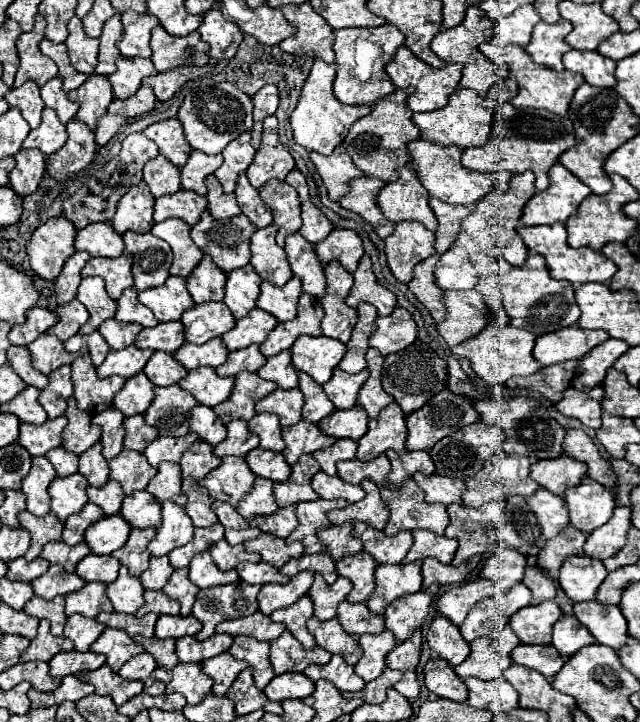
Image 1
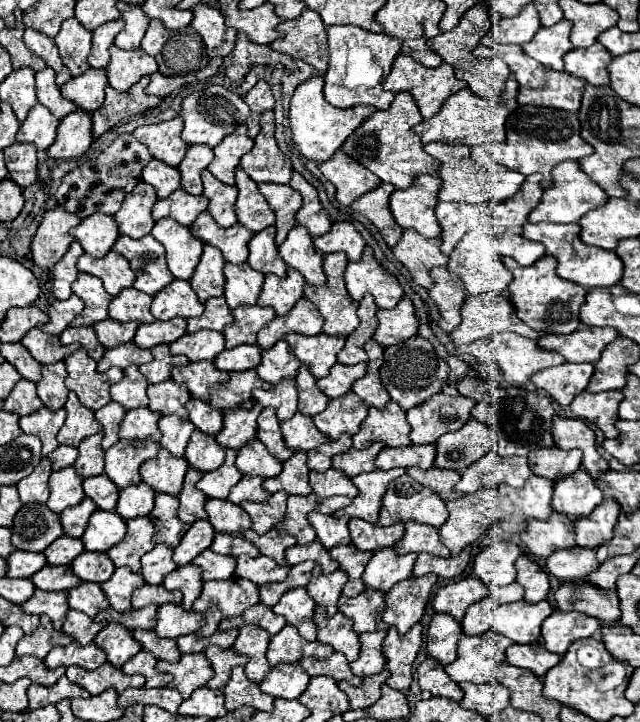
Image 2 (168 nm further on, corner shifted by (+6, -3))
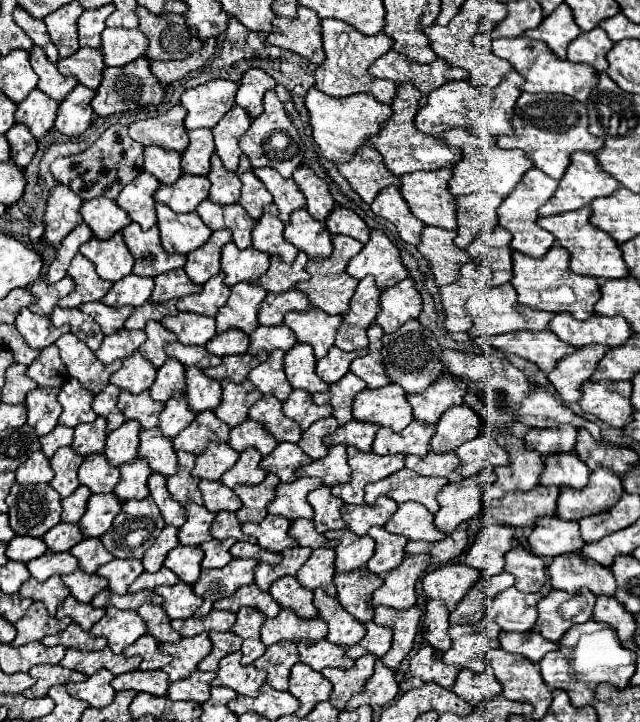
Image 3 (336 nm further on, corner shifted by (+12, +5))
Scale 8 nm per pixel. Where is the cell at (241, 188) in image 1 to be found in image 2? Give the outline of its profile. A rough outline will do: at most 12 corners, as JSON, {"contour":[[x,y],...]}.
{"contour":[[236,169],[238,223],[254,233],[274,225],[258,185]]}

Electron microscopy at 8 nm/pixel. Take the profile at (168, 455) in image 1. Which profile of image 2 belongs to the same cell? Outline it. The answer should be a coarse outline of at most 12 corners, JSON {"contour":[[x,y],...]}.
{"contour":[[174,415],[160,419],[160,447],[182,457],[190,433],[188,419]]}

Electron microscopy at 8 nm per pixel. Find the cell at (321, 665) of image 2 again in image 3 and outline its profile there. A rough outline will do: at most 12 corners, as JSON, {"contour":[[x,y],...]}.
{"contour":[[298,643],[298,657],[314,671],[350,669],[354,661],[342,647]]}

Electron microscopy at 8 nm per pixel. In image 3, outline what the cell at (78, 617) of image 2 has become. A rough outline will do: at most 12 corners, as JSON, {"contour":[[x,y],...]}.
{"contour":[[70,595],[58,607],[56,618],[72,617],[90,631],[106,609],[78,603]]}

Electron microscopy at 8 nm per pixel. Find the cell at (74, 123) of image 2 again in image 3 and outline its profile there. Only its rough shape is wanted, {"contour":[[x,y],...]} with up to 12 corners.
{"contour":[[76,85],[58,107],[54,131],[78,137],[92,121],[94,91]]}

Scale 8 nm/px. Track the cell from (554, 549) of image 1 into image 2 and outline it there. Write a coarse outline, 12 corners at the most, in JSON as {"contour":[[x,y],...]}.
{"contour":[[530,519],[522,543],[538,557],[576,545],[574,521]]}

